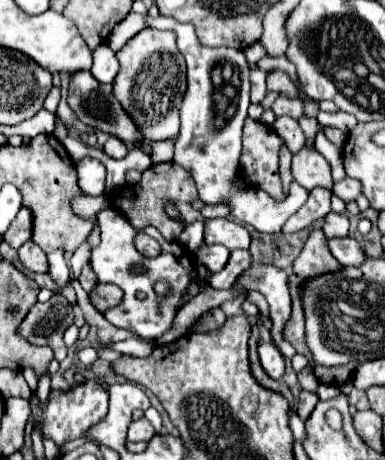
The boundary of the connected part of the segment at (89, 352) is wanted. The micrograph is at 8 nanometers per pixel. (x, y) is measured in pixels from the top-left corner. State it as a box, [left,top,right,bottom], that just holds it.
[77,346,99,366]

